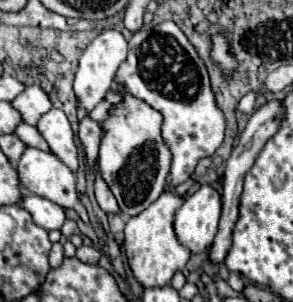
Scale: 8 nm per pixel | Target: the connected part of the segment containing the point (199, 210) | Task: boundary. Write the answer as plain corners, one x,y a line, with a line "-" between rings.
201,186
175,212
173,230
177,240
191,250
191,254
207,252
213,244
221,216
221,198
215,188

